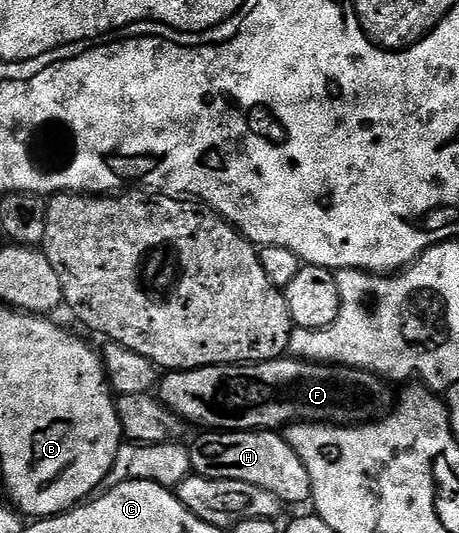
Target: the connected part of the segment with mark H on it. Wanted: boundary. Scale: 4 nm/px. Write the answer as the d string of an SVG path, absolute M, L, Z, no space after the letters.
M208 430L190 444L192 453L192 472L206 478L250 482L250 486L262 486L270 490L285 505L305 504L312 499L310 474L302 466L302 458L294 454L283 435L272 430L255 432L226 432Z

